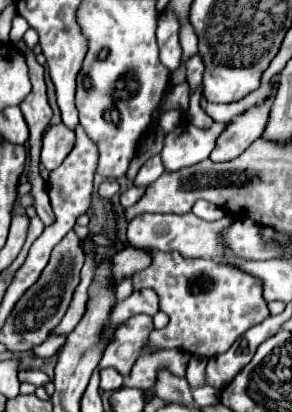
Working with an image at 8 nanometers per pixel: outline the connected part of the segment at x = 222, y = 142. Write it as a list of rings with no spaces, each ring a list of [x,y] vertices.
[[[275,94],[261,100],[253,108],[245,110],[243,114],[235,116],[227,124],[227,128],[219,134],[215,148],[209,156],[213,162],[225,162],[225,160],[237,158],[239,154],[243,154],[243,150],[247,150],[247,146],[251,146],[251,142],[255,142],[255,138],[259,138],[263,134],[267,120],[269,120],[273,96]]]

